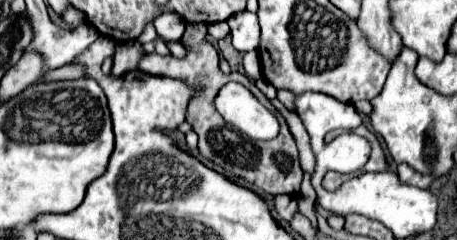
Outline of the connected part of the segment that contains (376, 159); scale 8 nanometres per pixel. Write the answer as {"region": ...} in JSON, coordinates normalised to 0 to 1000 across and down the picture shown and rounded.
{"region":[[[796,521],[792,529],[779,529],[775,554],[792,554],[792,571],[801,571],[810,588],[810,613],[814,613],[814,638],[810,638],[805,679],[783,721],[796,721],[796,713],[845,713],[845,654],[840,654],[840,629],[836,629],[823,563],[810,554]]]}

